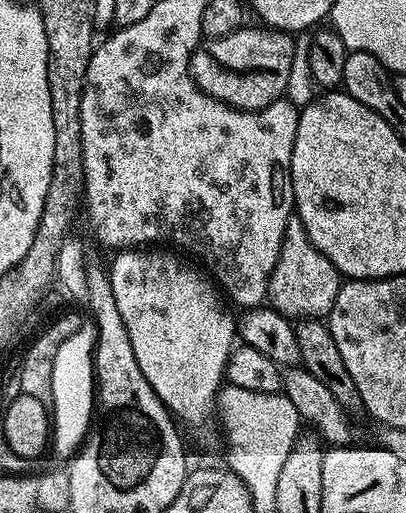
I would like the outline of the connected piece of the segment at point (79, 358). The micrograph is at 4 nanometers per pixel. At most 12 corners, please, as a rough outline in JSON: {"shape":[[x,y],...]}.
{"shape":[[93,322],[54,357],[51,450],[80,449],[95,410]]}

